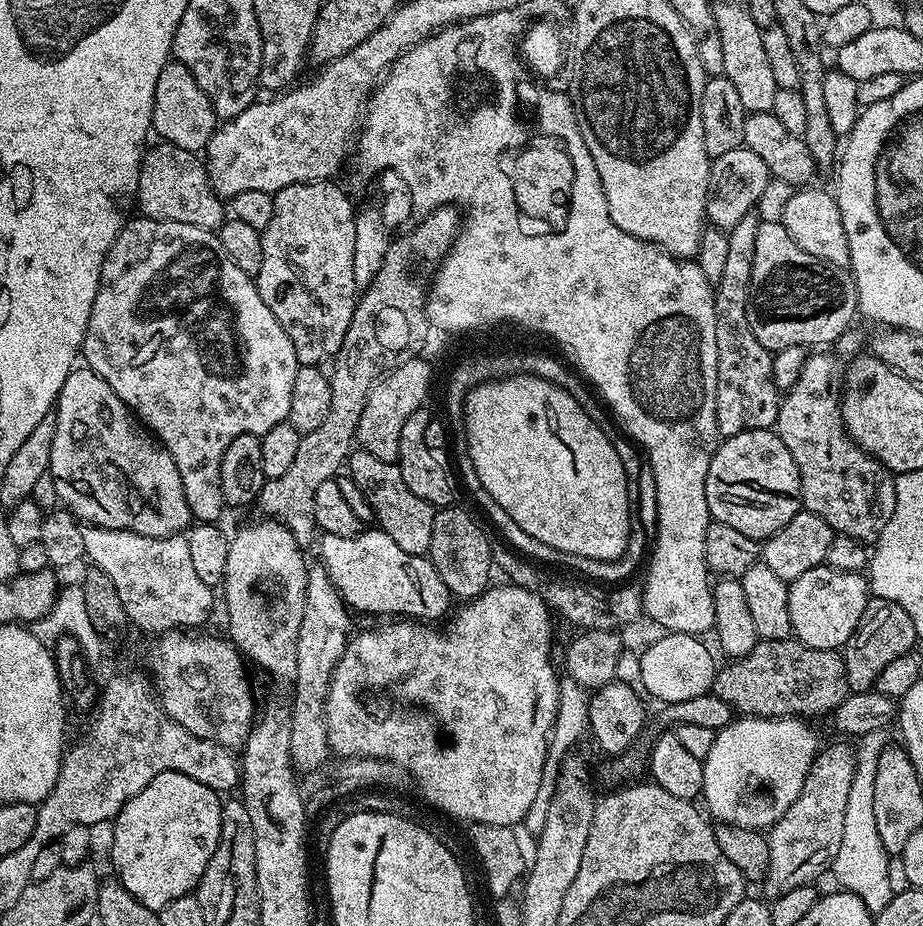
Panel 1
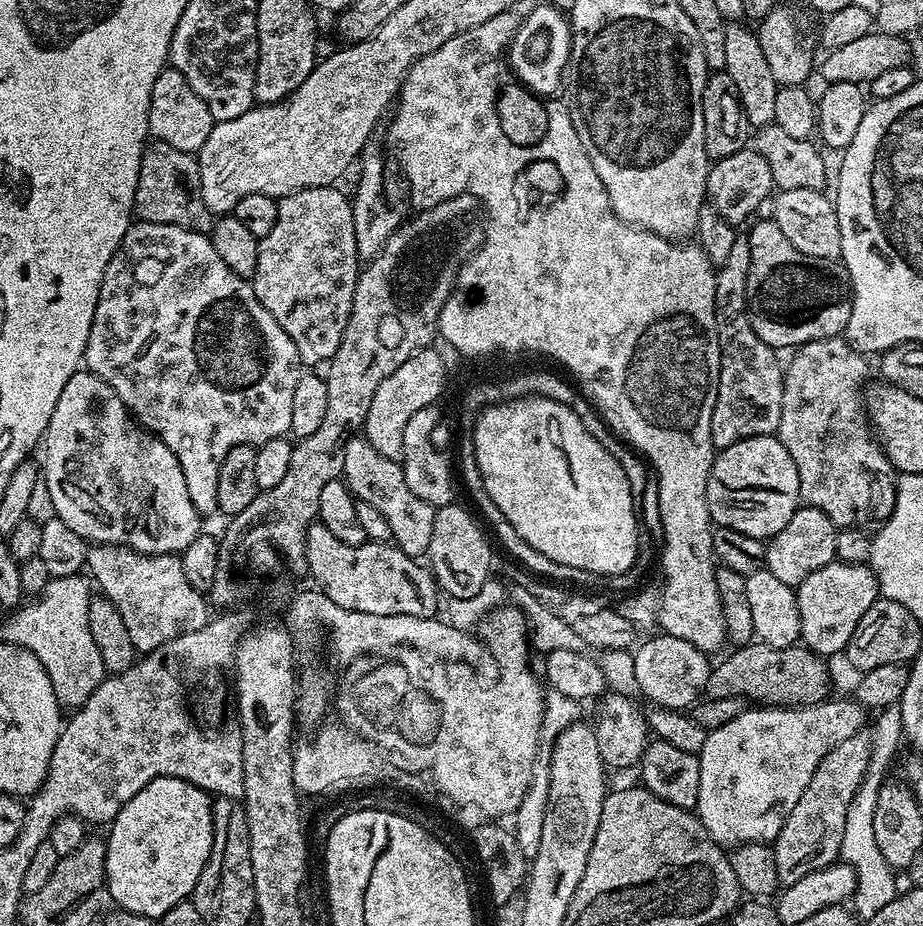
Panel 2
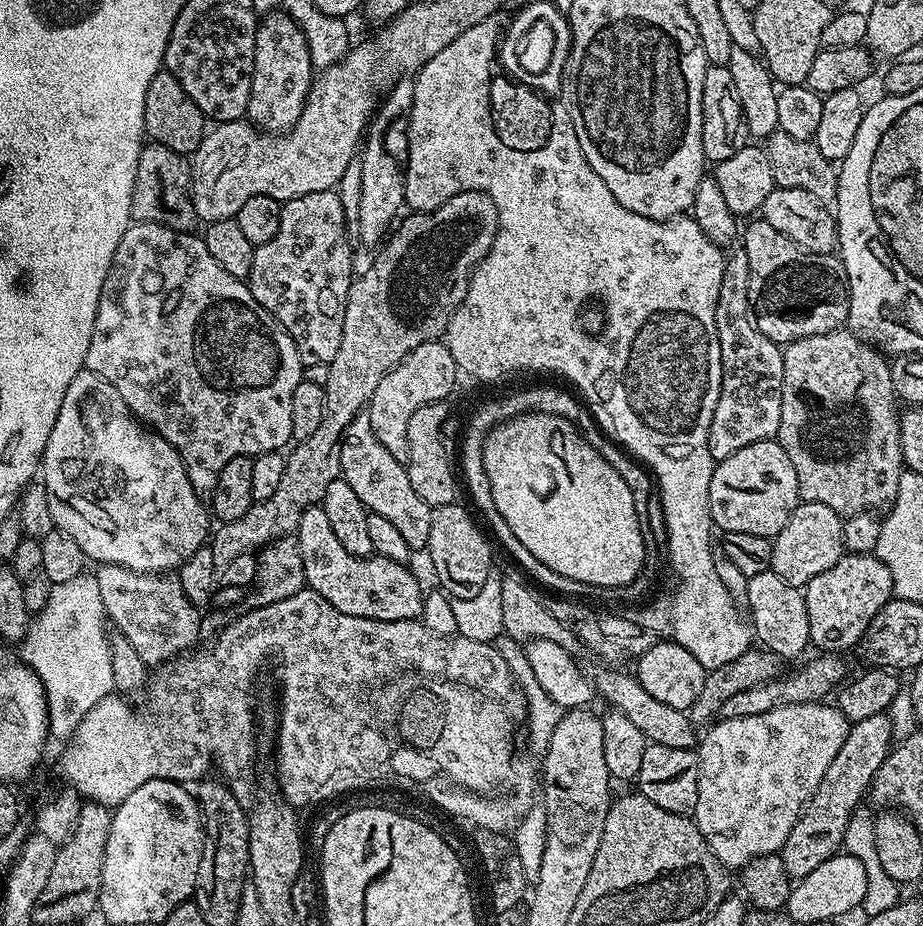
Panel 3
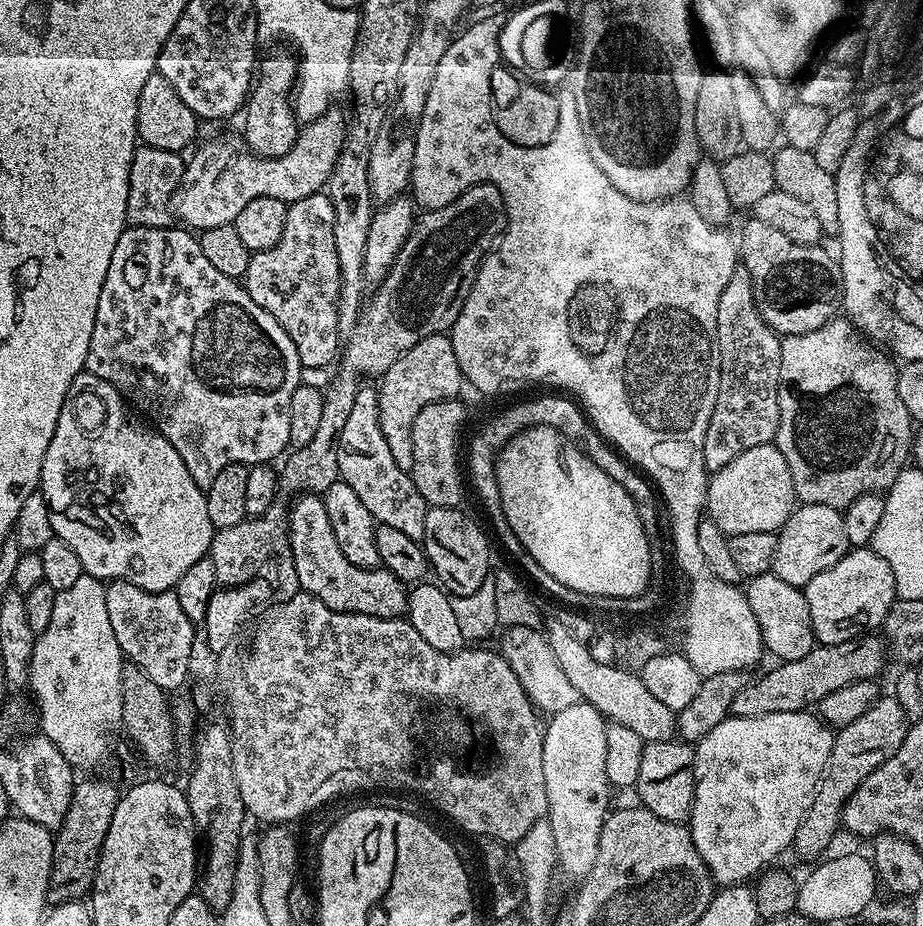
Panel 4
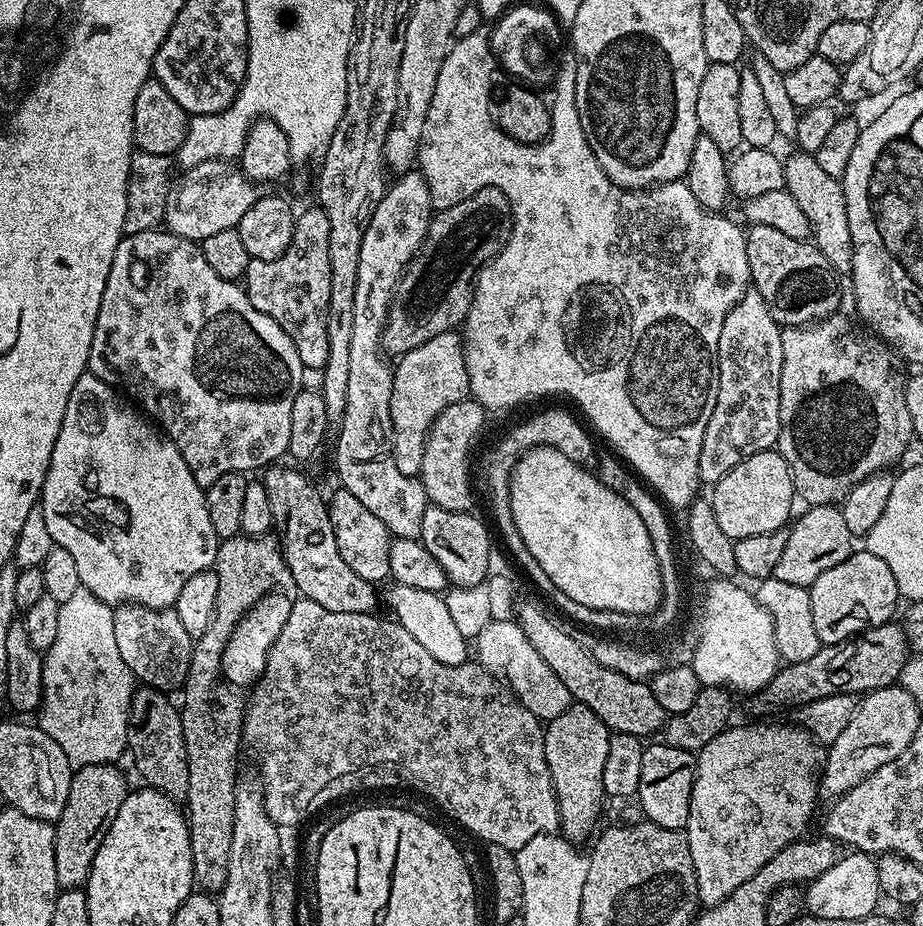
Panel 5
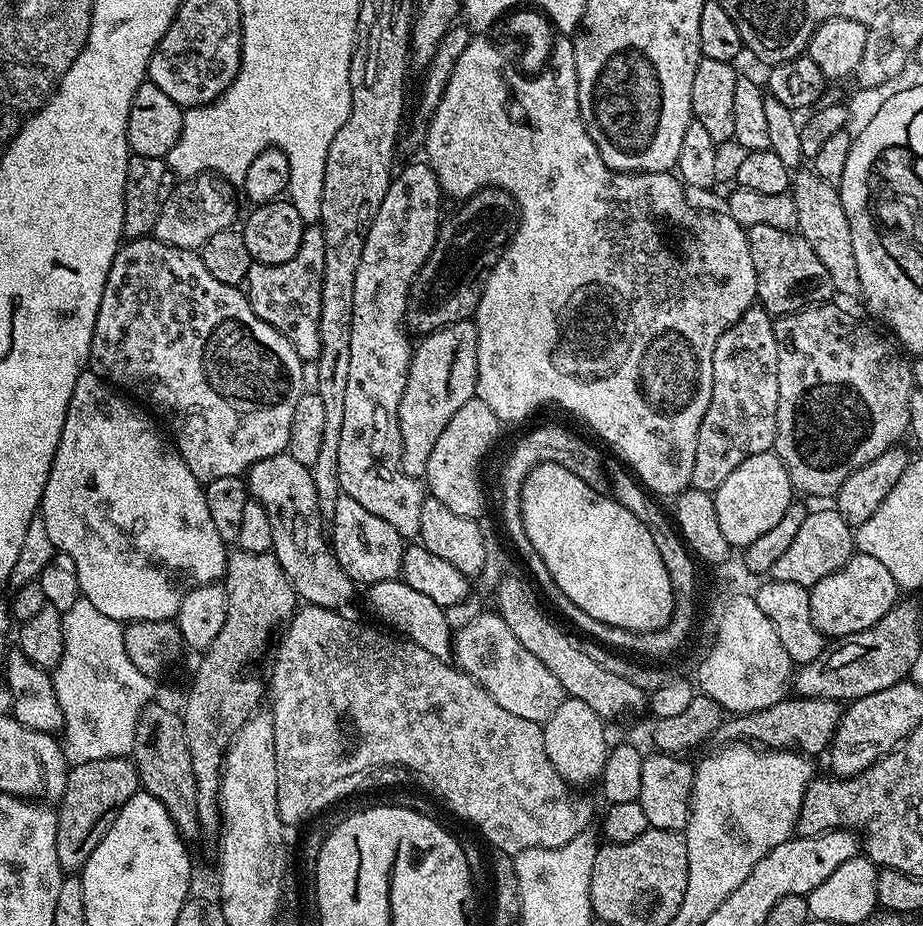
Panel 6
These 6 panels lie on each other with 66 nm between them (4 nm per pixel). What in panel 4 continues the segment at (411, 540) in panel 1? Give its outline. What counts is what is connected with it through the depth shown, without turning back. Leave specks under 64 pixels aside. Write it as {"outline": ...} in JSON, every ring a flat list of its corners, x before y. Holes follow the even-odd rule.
{"outline":[[361,386,354,398,354,407,346,417,346,426,342,426,338,442,340,479,347,482,354,494,358,494,362,506,370,510,377,525,392,526,420,542,424,538,429,506,422,494,418,494,418,486,414,486,411,475,402,471,390,455,390,445,386,443,386,434,382,434,380,425,378,396,379,391,375,387]]}

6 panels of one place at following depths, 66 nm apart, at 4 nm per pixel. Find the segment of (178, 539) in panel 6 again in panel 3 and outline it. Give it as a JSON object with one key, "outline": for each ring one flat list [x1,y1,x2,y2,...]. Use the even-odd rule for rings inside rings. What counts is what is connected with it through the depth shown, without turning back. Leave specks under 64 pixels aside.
{"outline":[[81,370,74,378,74,382,70,382,70,386,66,386,66,398,62,398,62,406,58,410,54,430,50,430,50,438,46,442,42,476,43,472,42,483,45,490,48,491,50,514,54,518,56,528,70,534,70,538,74,538,74,542,78,542,78,546,82,546,85,557,89,561,94,560,93,562,97,565,117,564,136,572,168,574,179,569,180,565,186,562,186,558,190,558,190,554,194,554,194,550,205,547,206,541,209,539,209,509,206,507,205,501,194,490,194,486,190,486,190,478,182,466,182,458,176,453,176,449,170,446,170,442,166,442,159,434,149,430,141,421,137,420,136,415,126,406,126,402,122,402,122,394,118,394,118,390,114,390,114,386,110,386,110,382,106,382,98,374]]}

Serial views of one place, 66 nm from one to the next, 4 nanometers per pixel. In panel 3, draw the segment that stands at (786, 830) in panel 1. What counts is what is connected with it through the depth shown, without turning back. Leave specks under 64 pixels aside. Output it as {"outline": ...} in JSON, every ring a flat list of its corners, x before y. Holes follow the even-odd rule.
{"outline":[[883,712,874,714,874,718,857,720,849,727,846,742,842,742,842,750,838,750,838,754,834,754,834,762,826,766,826,774,822,774,818,790,814,790,814,794,800,811,798,822,794,822,794,830,790,830,790,838,786,838,778,853,786,866,786,874,793,881,806,878,810,870,822,866,822,862,841,851,846,826,859,809,856,807,860,804,860,796,862,800,872,787,874,774,887,758,892,743,892,727]]}

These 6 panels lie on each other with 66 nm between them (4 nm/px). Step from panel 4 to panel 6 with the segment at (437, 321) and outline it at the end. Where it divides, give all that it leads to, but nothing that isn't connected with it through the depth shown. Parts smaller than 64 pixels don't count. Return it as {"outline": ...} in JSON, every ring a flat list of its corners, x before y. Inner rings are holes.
{"outline":[[483,188,481,192,475,192,473,196,467,197,461,204,464,205,449,220,447,217,441,223,434,250,430,250,430,258,426,258,412,283,408,295,406,324,413,333,437,332,440,328,475,317,476,307,484,289,484,275,495,266,498,258,502,258,504,249,512,241,516,227,520,224,520,210,514,198,500,188]]}

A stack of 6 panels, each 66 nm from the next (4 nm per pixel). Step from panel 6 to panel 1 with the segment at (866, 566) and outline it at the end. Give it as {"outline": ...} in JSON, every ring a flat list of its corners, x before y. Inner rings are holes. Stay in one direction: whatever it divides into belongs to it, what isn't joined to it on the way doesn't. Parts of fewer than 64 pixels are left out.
{"outline":[[819,564,814,570,806,570,788,585,788,610,792,636,814,650,840,650,854,634,870,599,867,575,855,572,846,574,827,564]]}

